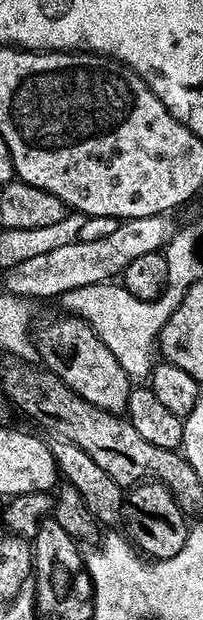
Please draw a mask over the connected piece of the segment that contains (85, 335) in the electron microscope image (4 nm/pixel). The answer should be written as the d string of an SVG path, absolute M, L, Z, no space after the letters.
M76 315L64 316L43 326L38 333L36 330L35 353L41 356L40 364L63 379L63 383L67 383L67 387L71 387L75 395L87 399L87 403L105 409L108 413L124 414L131 388L131 378L127 371L119 367L119 359L111 355L107 343L99 339L89 322Z

